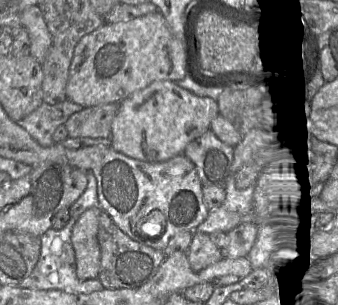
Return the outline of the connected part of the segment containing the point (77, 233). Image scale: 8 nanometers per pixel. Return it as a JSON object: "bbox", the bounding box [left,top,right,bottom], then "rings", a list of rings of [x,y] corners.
{"bbox":[71,206,102,279],"rings":[[[95,206],[84,211],[73,226],[71,242],[75,252],[79,279],[96,279],[99,275],[101,251],[98,243],[98,217],[102,209]]]}

